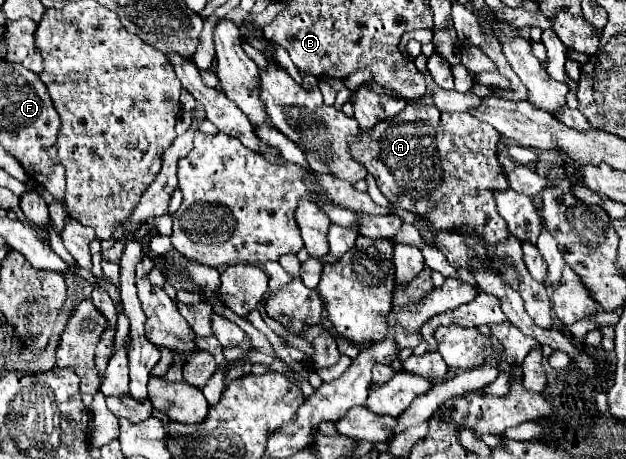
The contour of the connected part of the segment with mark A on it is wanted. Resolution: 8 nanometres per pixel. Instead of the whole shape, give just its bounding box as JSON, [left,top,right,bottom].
[350,100,510,242]

